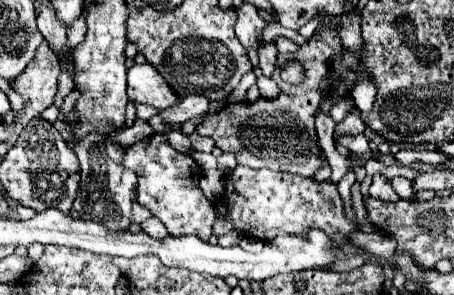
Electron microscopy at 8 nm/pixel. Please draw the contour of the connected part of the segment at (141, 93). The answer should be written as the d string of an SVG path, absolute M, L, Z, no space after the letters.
M149 63L133 65L127 71L127 77L127 95L133 101L147 103L155 109L173 107L181 101L181 97L173 89L169 89L169 83L163 81L161 73L157 73L157 69L153 69L153 65Z

